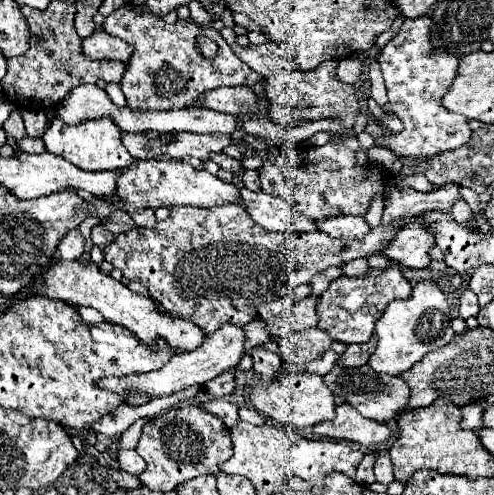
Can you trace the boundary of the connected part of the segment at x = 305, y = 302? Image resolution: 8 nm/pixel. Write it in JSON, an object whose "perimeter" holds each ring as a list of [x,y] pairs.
{"perimeter":[[[307,296],[303,300],[299,300],[297,304],[293,304],[291,308],[287,308],[277,320],[273,322],[265,322],[267,324],[267,332],[271,336],[277,338],[285,338],[293,332],[301,332],[305,328],[315,328],[317,326],[317,316],[315,316],[315,306],[319,302],[319,296]]]}

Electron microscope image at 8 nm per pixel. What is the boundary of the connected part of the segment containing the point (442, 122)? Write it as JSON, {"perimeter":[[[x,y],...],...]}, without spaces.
{"perimeter":[[[421,16],[415,20],[405,20],[399,34],[385,44],[379,54],[381,72],[385,78],[385,86],[389,92],[389,106],[401,118],[405,128],[397,134],[387,136],[387,148],[395,154],[407,156],[433,156],[445,150],[455,150],[469,142],[471,128],[469,120],[461,114],[447,110],[441,100],[443,94],[451,88],[461,56],[451,54],[447,50],[433,48],[431,30],[433,20],[429,16]]]}

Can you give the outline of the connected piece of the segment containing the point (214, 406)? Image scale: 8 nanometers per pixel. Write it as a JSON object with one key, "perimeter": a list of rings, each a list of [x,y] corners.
{"perimeter":[[[215,398],[215,400],[209,400],[205,404],[199,404],[205,412],[221,418],[227,426],[235,426],[239,422],[239,416],[237,416],[237,406],[223,400],[223,398]]]}

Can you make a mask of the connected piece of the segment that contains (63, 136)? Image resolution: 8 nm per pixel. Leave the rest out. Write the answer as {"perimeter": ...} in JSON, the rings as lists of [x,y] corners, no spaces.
{"perimeter":[[[53,118],[51,126],[47,128],[43,136],[45,148],[51,154],[63,156],[67,162],[83,168],[83,170],[121,170],[133,164],[133,156],[129,156],[127,148],[123,146],[121,140],[121,130],[111,122],[109,118],[97,118],[97,120],[87,120],[77,126],[65,126],[61,120]]]}

